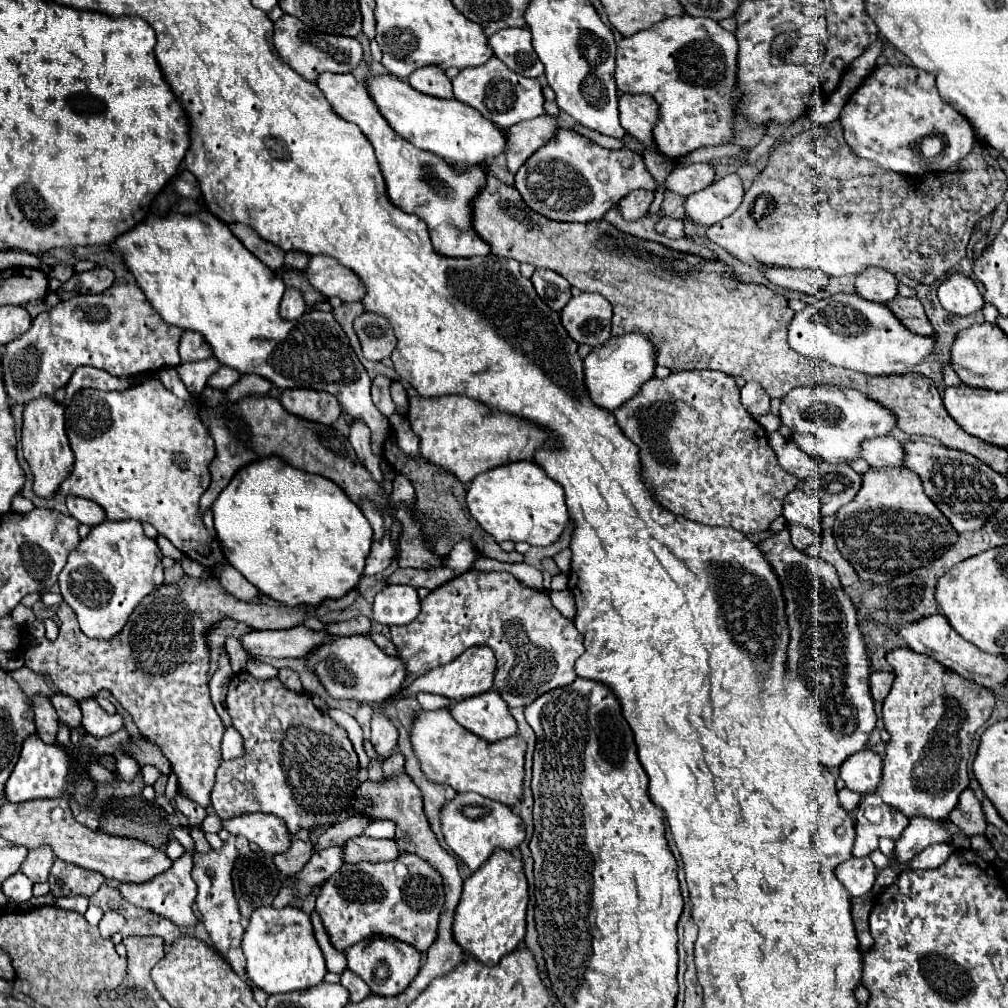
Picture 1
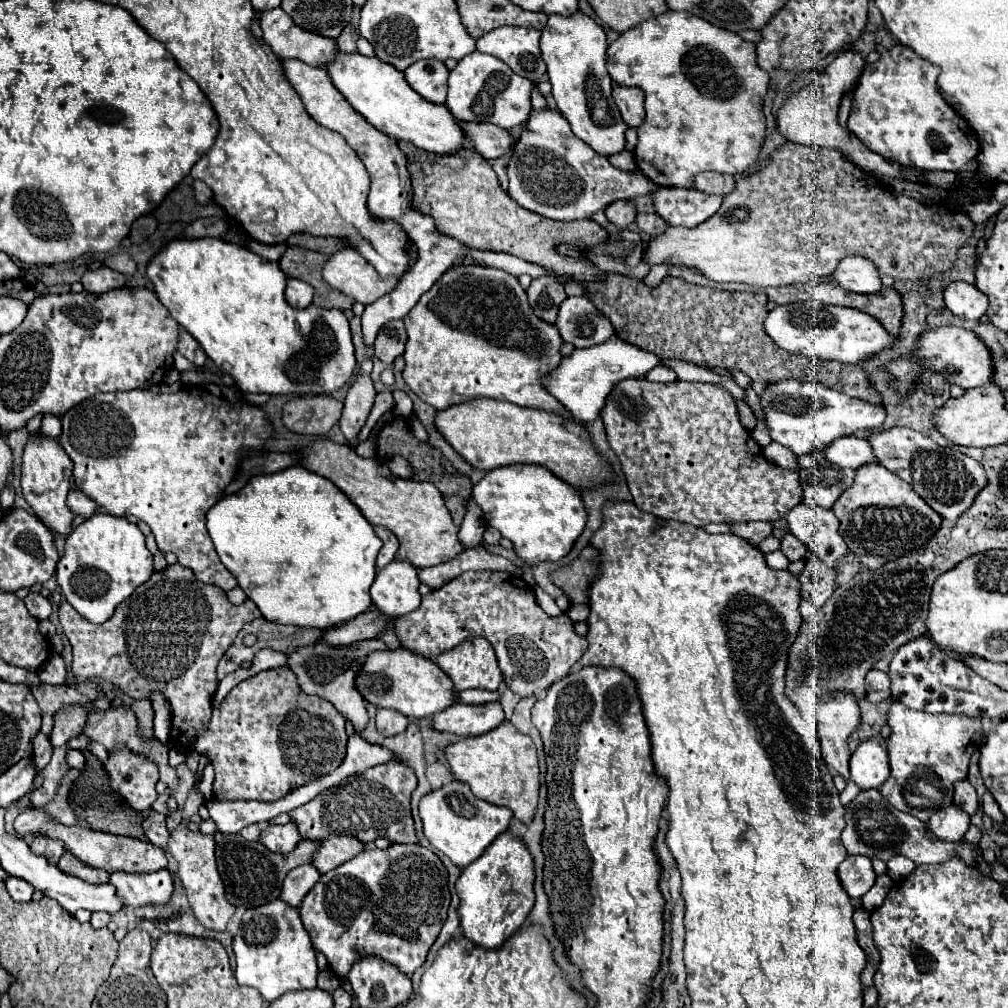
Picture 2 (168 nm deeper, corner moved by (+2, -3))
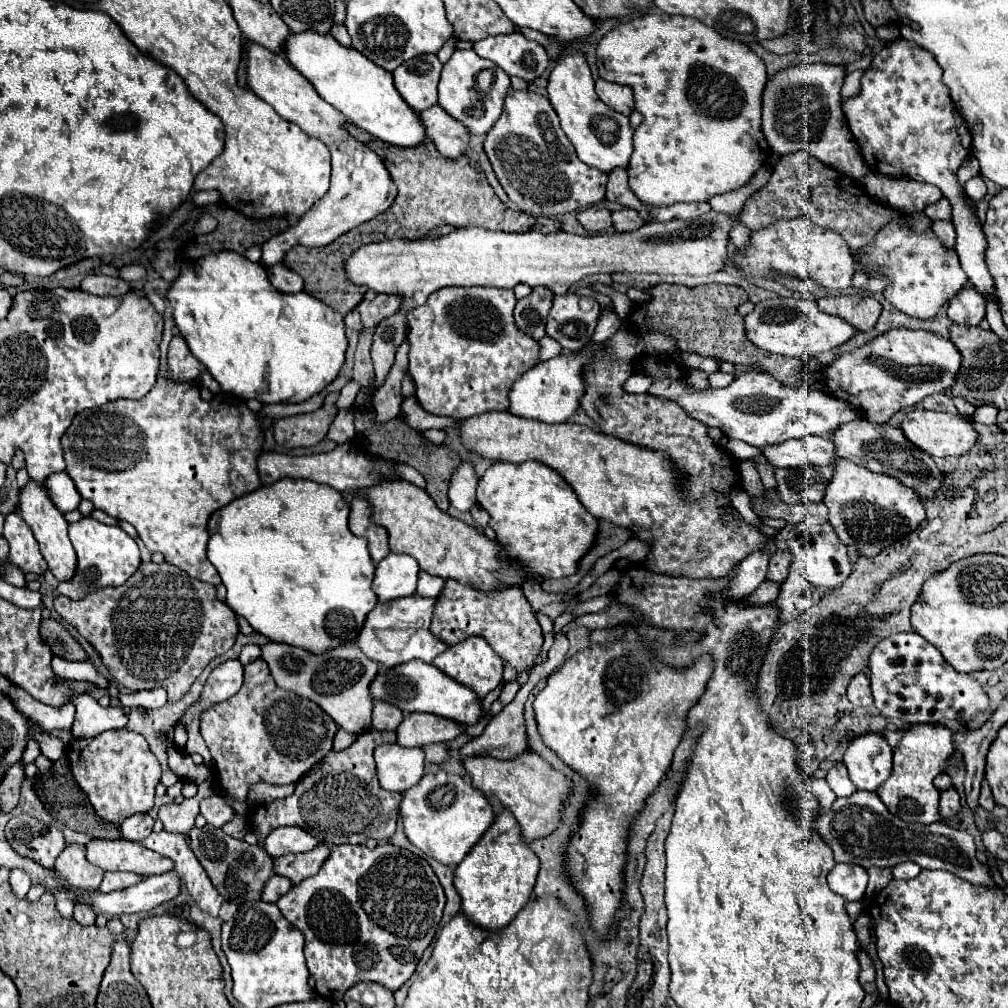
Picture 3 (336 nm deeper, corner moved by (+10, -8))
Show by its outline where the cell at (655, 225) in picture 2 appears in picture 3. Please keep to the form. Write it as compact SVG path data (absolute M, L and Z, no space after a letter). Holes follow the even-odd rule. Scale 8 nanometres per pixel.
M625 207L621 211L613 211L611 217L613 217L615 231L635 231L635 229L639 229L643 225L643 221L639 219L637 211L629 209L629 207Z

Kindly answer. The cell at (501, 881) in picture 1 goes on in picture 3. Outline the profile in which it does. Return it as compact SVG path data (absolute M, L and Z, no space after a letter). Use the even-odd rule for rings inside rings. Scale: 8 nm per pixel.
M501 809L491 829L471 847L471 853L455 869L455 889L461 895L461 911L483 929L503 929L529 901L539 859L521 837L519 823L513 813Z

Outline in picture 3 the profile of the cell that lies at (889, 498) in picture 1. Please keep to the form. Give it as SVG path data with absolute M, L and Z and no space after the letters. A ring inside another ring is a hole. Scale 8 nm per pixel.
M835 457L835 473L827 485L823 503L829 509L829 523L845 545L855 545L861 555L873 557L881 549L915 531L925 519L921 497L885 473L871 473L861 465Z

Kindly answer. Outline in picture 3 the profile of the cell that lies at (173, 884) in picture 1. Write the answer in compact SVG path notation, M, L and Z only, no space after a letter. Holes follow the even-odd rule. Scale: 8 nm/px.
M105 873L99 891L101 893L111 893L111 891L119 891L119 889L127 889L135 883L139 883L143 877L135 875L135 873Z

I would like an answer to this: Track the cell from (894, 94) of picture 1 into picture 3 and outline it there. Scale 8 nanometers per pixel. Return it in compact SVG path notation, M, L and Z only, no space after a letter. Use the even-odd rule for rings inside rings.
M897 39L887 43L871 61L861 77L861 89L855 97L843 101L843 113L849 129L867 161L869 173L909 177L919 183L937 185L951 203L951 219L957 233L957 255L971 285L985 297L999 303L995 281L985 265L987 237L975 209L967 203L967 195L957 181L961 163L971 153L971 133L961 113L951 101L949 89L943 85L943 69L931 51Z

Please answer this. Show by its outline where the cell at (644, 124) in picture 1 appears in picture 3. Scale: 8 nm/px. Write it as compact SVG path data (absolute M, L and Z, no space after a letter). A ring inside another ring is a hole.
M597 79L597 95L599 99L611 107L613 111L619 111L623 115L631 115L633 111L633 91L627 85L619 83L607 83L605 79Z

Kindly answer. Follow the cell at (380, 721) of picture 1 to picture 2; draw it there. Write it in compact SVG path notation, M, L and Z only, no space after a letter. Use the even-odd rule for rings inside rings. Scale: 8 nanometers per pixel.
M387 708L377 710L375 726L383 736L397 736L407 728L407 724L409 724L409 718L399 714L397 710L387 710Z

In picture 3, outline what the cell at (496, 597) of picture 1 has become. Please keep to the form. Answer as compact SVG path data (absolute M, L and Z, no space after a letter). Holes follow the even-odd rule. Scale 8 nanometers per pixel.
M447 581L433 611L431 633L447 645L461 643L473 635L481 635L499 653L499 657L503 657L505 665L513 665L517 673L525 673L535 665L543 645L543 631L537 621L537 613L519 587L483 593L471 589L469 585Z

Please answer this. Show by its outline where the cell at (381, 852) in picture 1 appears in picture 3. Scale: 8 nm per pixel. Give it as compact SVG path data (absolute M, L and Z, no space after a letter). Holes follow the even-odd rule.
M319 845L319 847L315 847L313 851L307 851L307 853L277 857L275 859L275 873L291 879L293 883L301 883L303 879L313 877L319 871L323 861L327 859L327 853L329 853L329 847Z

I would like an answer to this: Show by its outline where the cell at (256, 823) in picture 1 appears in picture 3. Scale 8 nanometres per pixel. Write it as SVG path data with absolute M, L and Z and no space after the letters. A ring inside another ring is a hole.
M287 825L273 829L265 839L265 851L271 857L281 857L287 853L305 853L319 845L321 841L317 837L311 837L305 829L299 829L299 825Z

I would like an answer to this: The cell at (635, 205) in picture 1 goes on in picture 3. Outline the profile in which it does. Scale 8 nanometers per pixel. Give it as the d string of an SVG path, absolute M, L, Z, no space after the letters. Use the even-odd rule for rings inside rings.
M593 205L593 207L587 207L585 211L581 211L577 215L579 223L591 231L591 233L601 233L601 231L609 231L613 227L613 221L611 221L611 211L605 209L603 205Z

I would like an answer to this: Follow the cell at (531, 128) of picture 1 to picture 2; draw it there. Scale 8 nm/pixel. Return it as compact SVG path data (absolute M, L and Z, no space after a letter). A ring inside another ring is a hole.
M461 122L465 134L469 140L473 140L475 144L475 150L487 158L487 160L493 160L493 158L501 158L505 154L511 152L511 148L515 146L515 138L511 136L509 130L503 130L495 124L475 124L475 122Z

